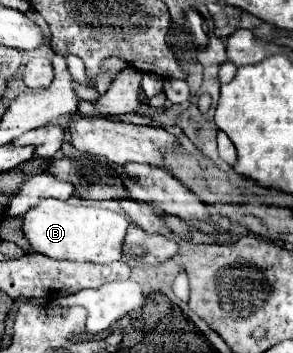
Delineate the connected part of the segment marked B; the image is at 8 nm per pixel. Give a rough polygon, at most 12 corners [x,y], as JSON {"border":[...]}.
{"border":[[43,199],[23,233],[53,259],[113,263],[129,221]]}

